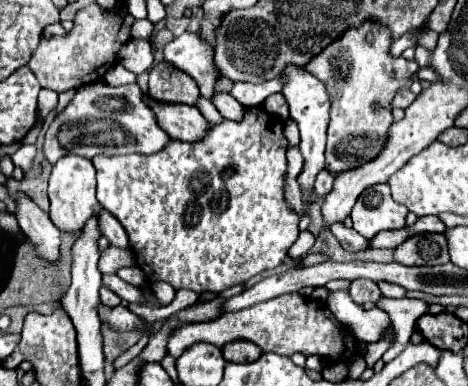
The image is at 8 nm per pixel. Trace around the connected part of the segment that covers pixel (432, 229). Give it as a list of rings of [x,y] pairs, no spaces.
[[[427,215],[427,217],[419,217],[417,223],[409,227],[409,231],[411,231],[411,235],[417,235],[417,233],[445,233],[447,227],[439,217]]]

